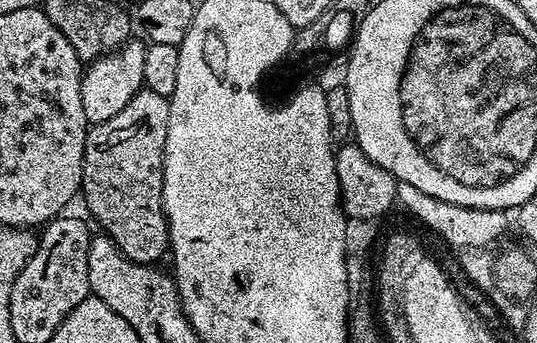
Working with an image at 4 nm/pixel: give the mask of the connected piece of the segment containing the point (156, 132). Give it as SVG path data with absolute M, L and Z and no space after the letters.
M141 89L130 100L130 104L126 104L126 108L122 108L122 112L118 112L118 116L110 116L110 120L95 123L89 129L86 136L86 144L84 145L84 163L82 164L82 180L80 181L80 194L84 202L88 205L88 210L92 213L91 221L101 226L99 228L109 240L120 249L130 261L137 262L140 265L151 266L159 263L160 257L169 253L168 244L168 221L164 215L164 205L162 204L162 180L164 179L164 153L166 152L166 128L170 124L170 101L169 99L158 96L158 92L150 92Z

